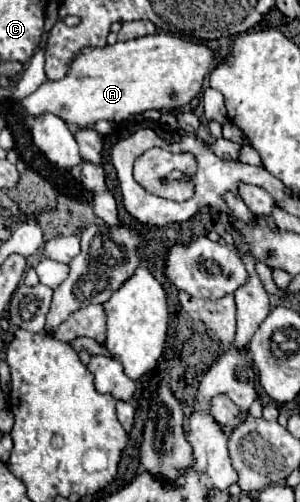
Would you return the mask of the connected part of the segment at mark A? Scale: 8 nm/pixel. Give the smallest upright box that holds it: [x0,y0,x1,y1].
[23,33,217,129]

